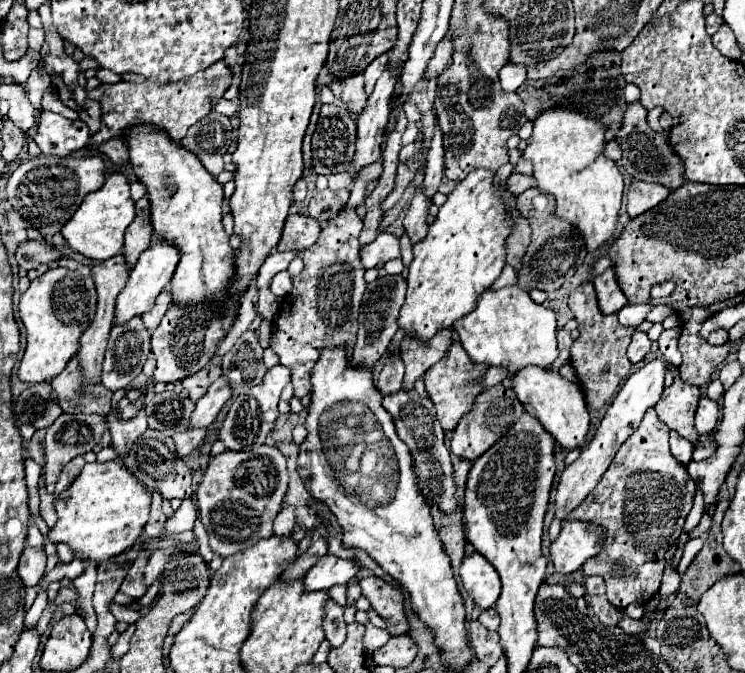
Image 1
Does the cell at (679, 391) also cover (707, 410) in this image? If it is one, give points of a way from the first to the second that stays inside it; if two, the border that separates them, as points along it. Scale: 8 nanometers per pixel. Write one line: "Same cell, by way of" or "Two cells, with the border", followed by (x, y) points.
Two cells, with the border (702, 436), (699, 435), (697, 433), (697, 430), (695, 429), (695, 413), (698, 407), (700, 396), (703, 393)

